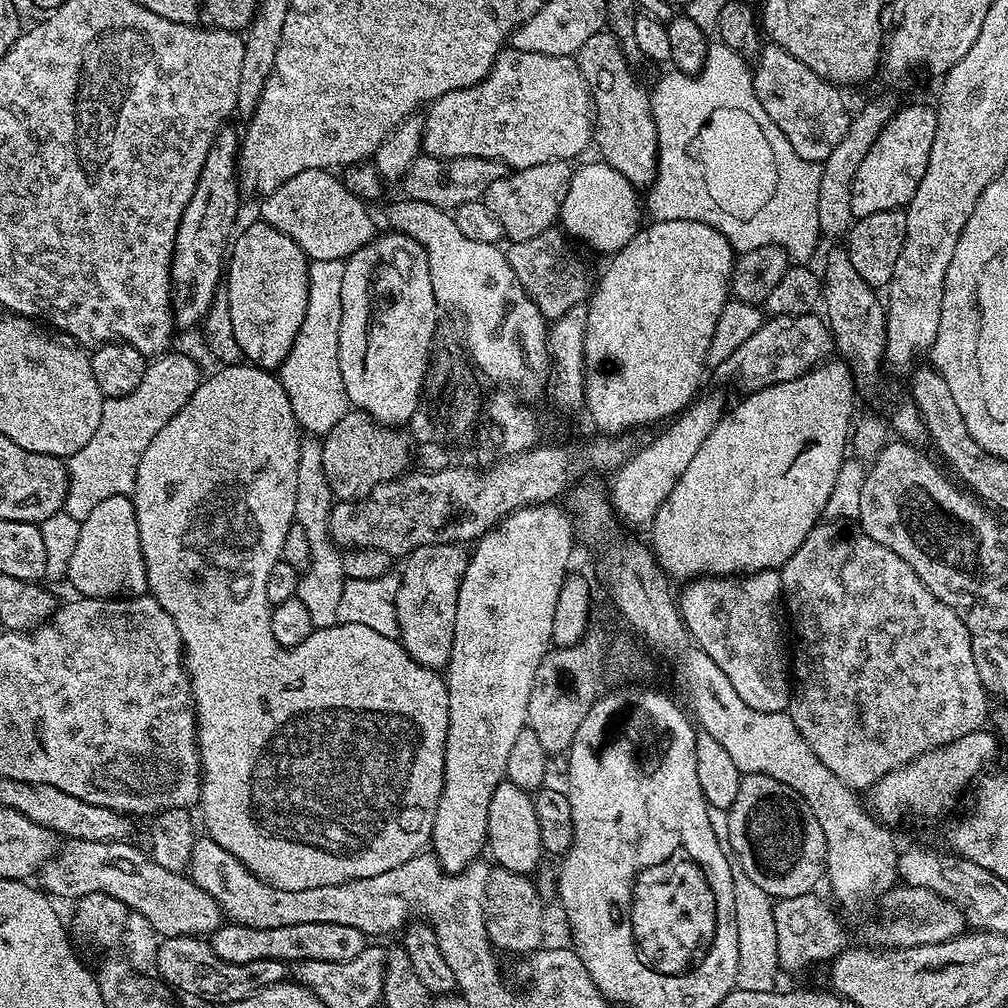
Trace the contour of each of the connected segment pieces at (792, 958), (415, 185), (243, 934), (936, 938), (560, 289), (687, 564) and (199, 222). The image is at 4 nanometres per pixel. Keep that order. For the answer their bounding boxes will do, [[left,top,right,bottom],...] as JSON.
[[772,896,846,973],[402,154,505,210],[210,922,366,964],[871,887,965,948],[507,226,590,322],[650,358,858,582],[172,126,240,328]]

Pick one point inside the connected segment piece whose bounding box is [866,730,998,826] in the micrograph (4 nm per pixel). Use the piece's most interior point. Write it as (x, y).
(928, 786)

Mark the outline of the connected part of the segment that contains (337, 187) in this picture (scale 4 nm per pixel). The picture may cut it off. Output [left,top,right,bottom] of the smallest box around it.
[260,168,378,260]

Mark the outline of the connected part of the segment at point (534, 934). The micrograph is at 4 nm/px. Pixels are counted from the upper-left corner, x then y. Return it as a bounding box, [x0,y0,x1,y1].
[484,867,545,954]

